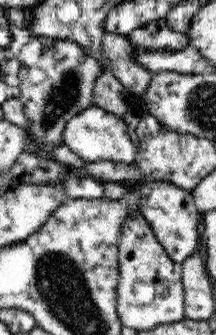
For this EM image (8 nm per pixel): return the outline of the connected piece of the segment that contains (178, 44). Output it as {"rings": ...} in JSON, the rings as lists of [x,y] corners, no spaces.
{"rings":[[[158,19],[132,30],[127,34],[132,44],[138,45],[140,49],[166,49],[168,51],[178,51],[187,46],[187,34],[176,32],[168,26],[167,20]]]}

